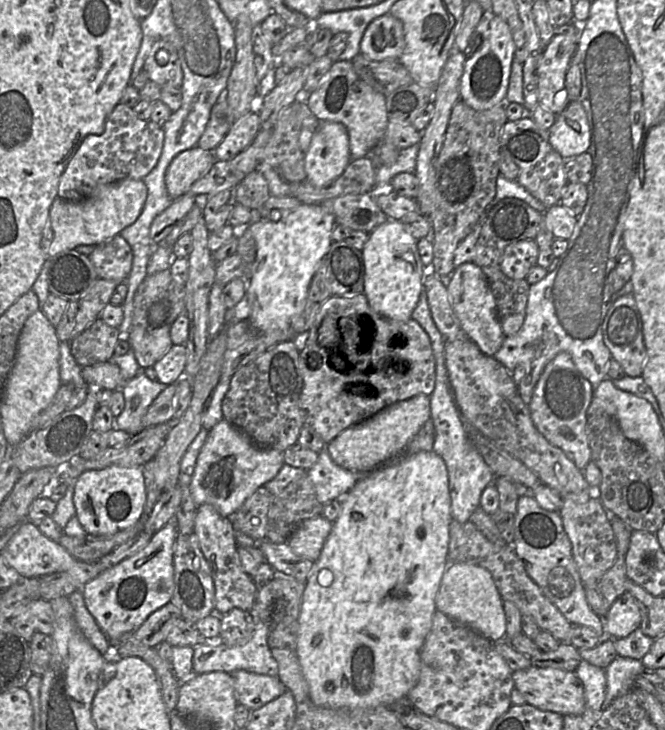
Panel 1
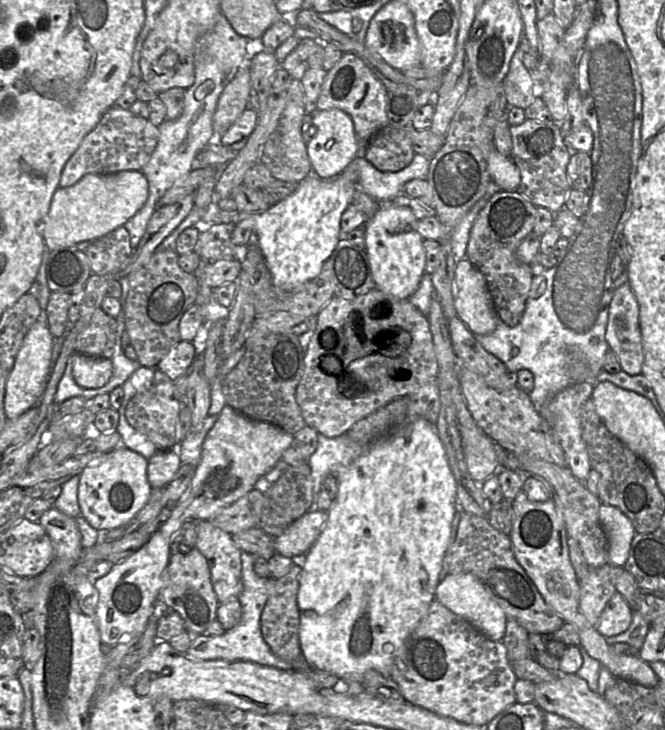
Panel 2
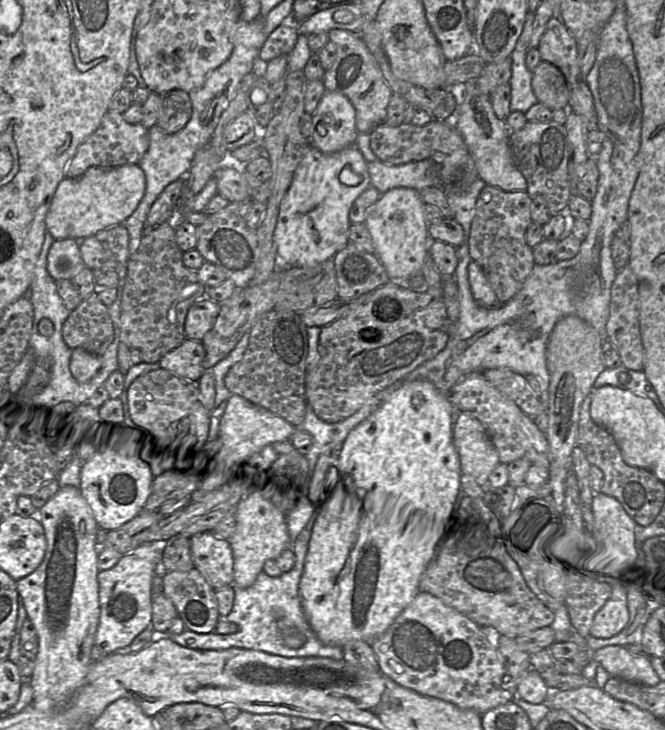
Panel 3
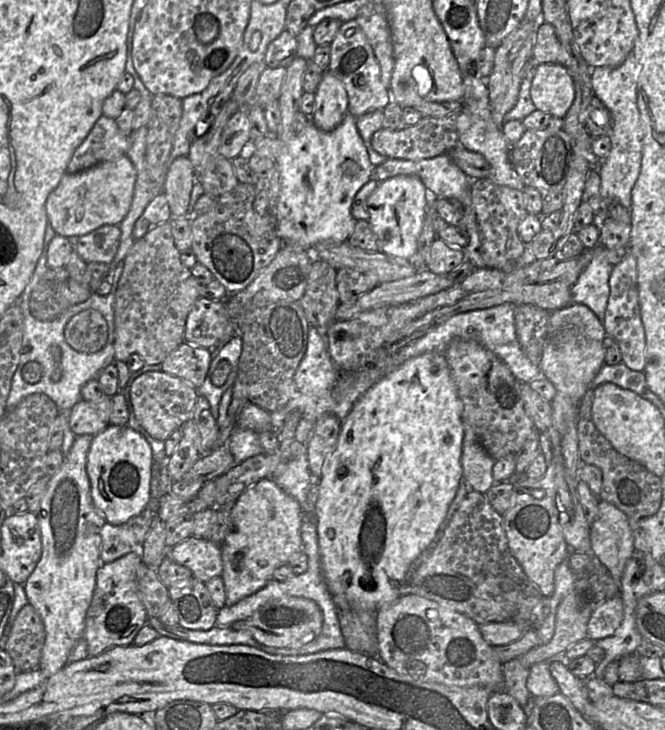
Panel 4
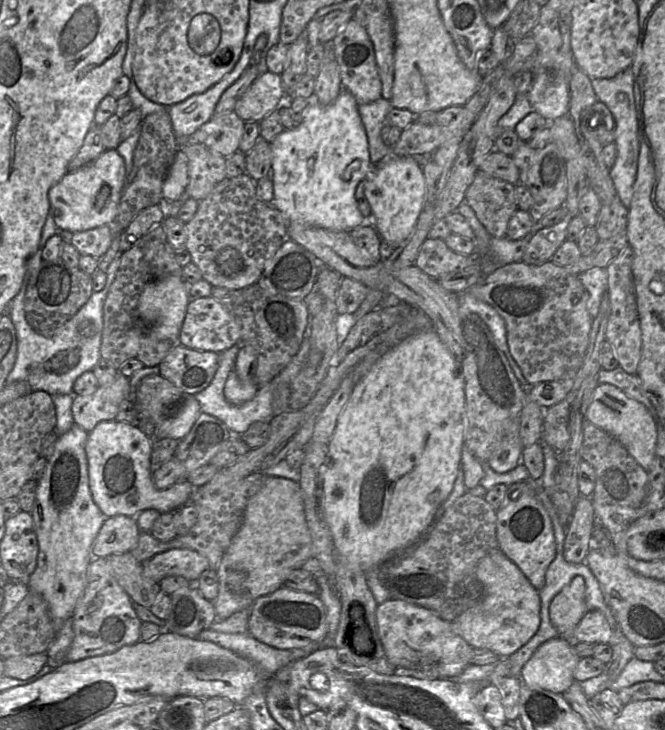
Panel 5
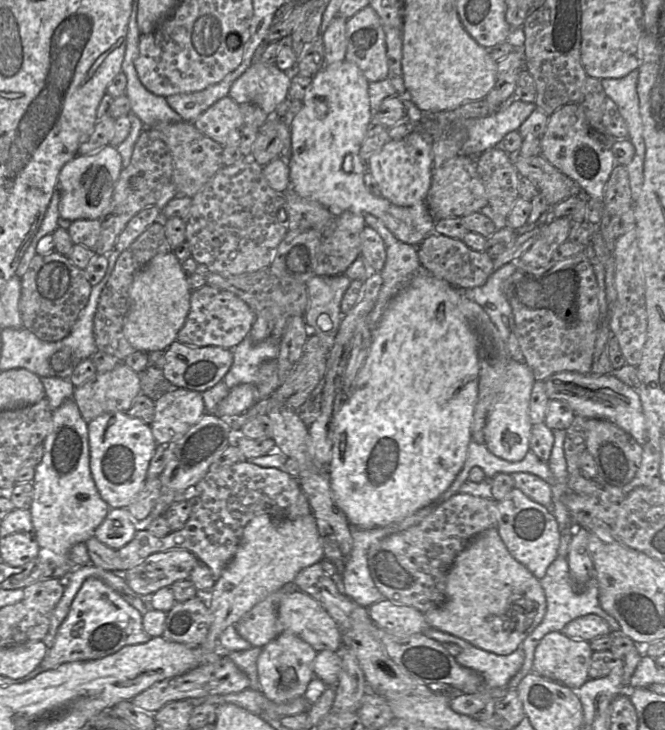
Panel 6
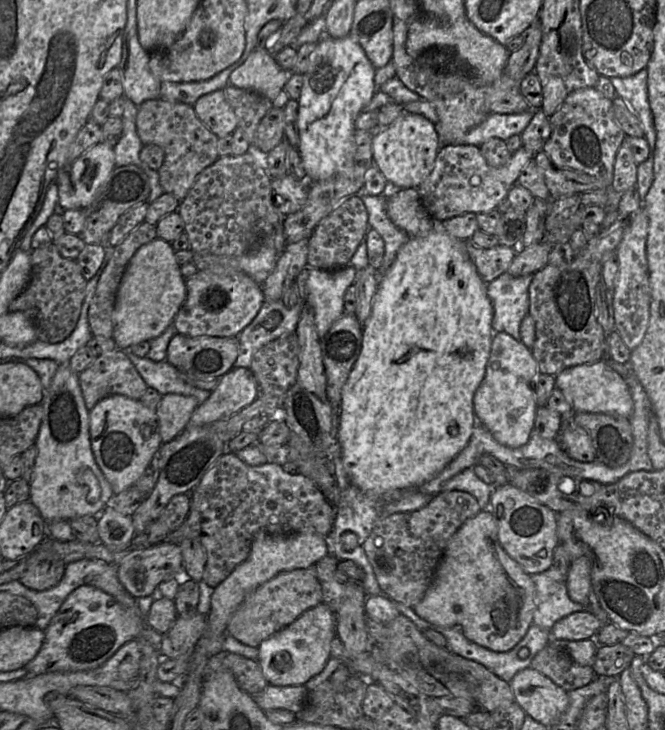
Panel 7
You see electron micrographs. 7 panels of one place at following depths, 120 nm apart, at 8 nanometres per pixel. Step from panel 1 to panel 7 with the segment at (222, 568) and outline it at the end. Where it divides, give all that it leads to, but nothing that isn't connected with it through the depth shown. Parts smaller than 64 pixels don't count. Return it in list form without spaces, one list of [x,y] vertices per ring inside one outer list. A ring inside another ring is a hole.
[[[167,541],[131,550],[116,567],[119,581],[134,598],[157,594],[157,587],[163,581],[173,577],[184,578],[181,547],[176,543]]]

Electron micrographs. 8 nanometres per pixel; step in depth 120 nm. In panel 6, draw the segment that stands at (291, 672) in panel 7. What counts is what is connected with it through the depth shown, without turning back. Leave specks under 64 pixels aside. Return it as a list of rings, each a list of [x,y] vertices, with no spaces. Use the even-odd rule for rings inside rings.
[[[282,631],[274,640],[261,648],[257,659],[260,691],[275,703],[286,703],[305,695],[314,677],[313,664],[317,651],[295,634]]]

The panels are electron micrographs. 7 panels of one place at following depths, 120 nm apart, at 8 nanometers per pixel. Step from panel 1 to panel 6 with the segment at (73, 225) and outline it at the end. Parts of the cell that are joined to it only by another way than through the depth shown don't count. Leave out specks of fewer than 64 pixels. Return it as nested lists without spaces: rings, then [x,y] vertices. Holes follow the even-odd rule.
[[[110,144],[90,154],[77,154],[61,168],[58,175],[60,217],[71,222],[100,218],[110,205],[122,169],[122,157],[116,147]]]

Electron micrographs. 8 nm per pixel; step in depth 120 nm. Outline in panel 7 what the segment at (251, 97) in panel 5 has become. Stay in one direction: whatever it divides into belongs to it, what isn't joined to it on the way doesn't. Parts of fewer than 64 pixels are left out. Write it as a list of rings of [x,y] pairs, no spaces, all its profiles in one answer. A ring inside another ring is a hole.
[[[254,48],[246,61],[232,72],[229,83],[256,91],[273,101],[284,89],[289,74],[265,48]]]

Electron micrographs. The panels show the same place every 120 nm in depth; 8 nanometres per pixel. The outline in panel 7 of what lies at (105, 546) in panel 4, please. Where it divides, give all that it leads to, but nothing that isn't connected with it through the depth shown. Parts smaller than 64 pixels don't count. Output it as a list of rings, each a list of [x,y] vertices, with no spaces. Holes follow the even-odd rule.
[[[111,504],[97,516],[97,527],[99,542],[111,550],[126,549],[135,537],[132,516],[117,512]]]

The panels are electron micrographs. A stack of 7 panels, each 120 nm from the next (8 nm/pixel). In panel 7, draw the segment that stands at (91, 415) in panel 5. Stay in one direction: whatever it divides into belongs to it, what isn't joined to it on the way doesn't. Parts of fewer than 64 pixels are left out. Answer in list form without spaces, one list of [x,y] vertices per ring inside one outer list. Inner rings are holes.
[[[119,348],[97,356],[78,376],[89,411],[100,400],[113,394],[139,400],[148,388],[134,364]]]

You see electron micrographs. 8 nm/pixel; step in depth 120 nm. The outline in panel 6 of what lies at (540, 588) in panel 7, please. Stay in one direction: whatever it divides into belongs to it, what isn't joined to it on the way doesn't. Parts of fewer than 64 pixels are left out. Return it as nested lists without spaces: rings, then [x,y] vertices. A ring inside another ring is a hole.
[[[558,555],[555,561],[548,567],[545,576],[539,580],[539,583],[545,594],[546,612],[542,622],[523,641],[521,646],[524,651],[523,665],[508,682],[506,689],[516,688],[521,680],[532,671],[534,653],[540,641],[548,633],[561,632],[562,629],[572,620],[581,616],[595,614],[603,618],[613,632],[620,632],[618,622],[607,614],[600,606],[598,584],[595,578],[592,578],[587,583],[583,592],[576,593],[574,591],[566,556]]]

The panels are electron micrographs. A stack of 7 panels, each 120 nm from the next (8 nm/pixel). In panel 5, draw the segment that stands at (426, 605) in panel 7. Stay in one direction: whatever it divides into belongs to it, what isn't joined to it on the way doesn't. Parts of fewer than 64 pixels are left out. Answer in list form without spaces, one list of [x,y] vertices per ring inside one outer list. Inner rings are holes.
[[[500,549],[490,551],[476,567],[481,584],[480,600],[452,621],[455,630],[473,648],[490,650],[507,658],[524,646],[538,631],[541,622],[541,600],[537,590]]]

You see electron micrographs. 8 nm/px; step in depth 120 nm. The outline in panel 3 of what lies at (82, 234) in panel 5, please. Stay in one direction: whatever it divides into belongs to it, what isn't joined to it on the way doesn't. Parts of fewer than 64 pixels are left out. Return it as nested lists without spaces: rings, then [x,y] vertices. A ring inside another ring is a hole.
[[[123,224],[113,225],[78,240],[80,255],[89,269],[118,269],[130,256],[129,234]]]

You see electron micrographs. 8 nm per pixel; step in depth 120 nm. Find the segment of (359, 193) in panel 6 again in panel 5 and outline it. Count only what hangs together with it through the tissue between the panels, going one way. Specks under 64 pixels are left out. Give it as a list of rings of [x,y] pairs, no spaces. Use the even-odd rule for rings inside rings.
[[[346,89],[328,105],[317,102],[315,94],[309,99],[310,102],[303,112],[302,122],[293,129],[285,129],[271,142],[274,199],[267,203],[273,203],[287,221],[350,232],[367,220],[358,208],[356,189],[375,168],[370,159],[368,138],[360,116],[359,104]]]

